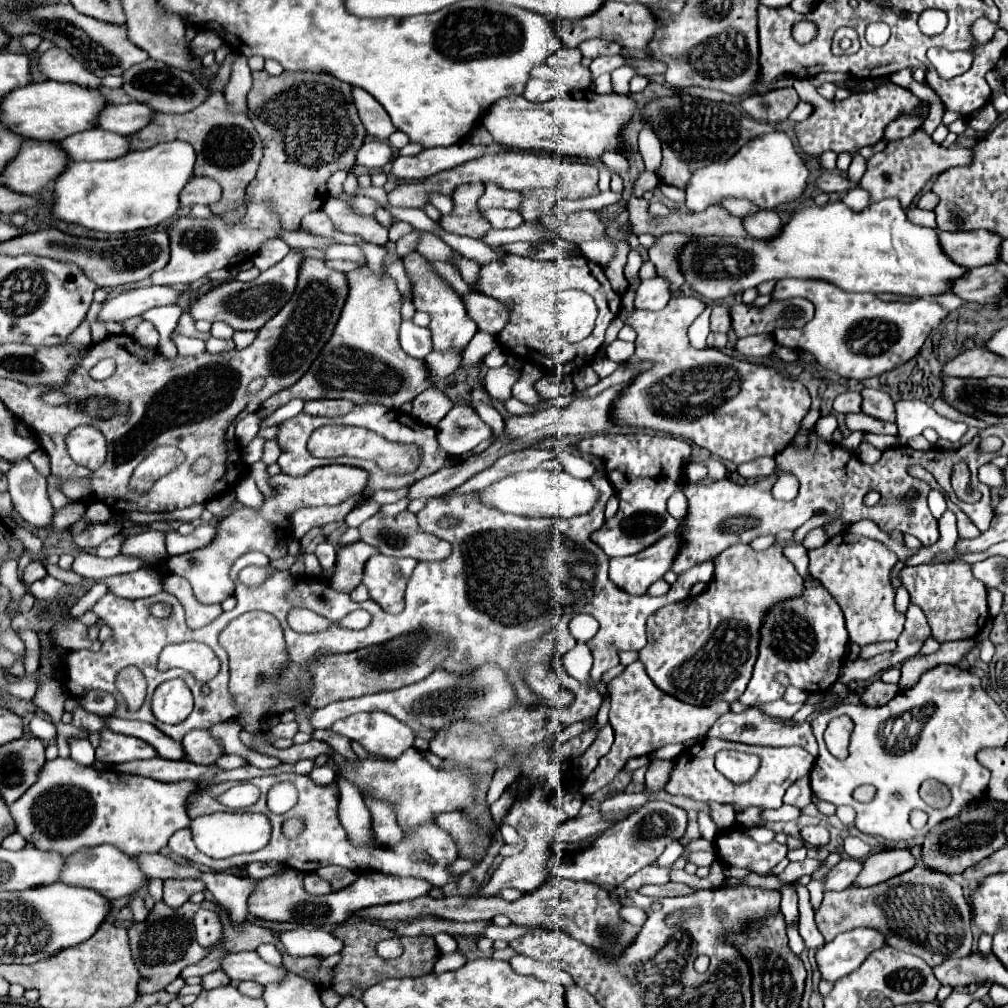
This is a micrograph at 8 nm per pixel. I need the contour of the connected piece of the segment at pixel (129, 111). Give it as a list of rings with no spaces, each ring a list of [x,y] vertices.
[[[136,101],[128,105],[106,105],[98,115],[96,127],[118,135],[130,135],[134,131],[140,131],[152,119],[152,113],[154,109],[144,107]]]

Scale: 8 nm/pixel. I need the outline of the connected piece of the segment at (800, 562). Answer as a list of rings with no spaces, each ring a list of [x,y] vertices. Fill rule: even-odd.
[[[800,543],[786,545],[784,555],[796,565],[796,569],[802,577],[808,577],[808,551],[806,551],[804,545],[800,545]]]

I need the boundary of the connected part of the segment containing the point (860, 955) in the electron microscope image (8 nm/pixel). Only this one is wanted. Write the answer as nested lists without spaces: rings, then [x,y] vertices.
[[[856,929],[856,931],[848,931],[848,933],[840,933],[836,939],[832,939],[830,943],[826,943],[824,947],[820,947],[816,951],[816,963],[820,967],[822,979],[836,983],[838,979],[842,979],[844,975],[856,971],[864,959],[876,949],[884,945],[884,935],[880,935],[880,931],[872,931],[872,929]]]

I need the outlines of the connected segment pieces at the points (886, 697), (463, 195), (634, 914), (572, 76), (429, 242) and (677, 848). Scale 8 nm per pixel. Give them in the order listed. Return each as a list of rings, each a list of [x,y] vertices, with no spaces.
[[[874,681],[870,683],[862,693],[858,693],[860,703],[868,705],[868,707],[882,707],[886,705],[896,691],[900,691],[898,685],[890,685],[890,683],[882,683],[882,681]]]
[[[472,183],[472,185],[460,185],[454,195],[454,213],[442,215],[440,225],[454,235],[468,235],[474,239],[486,237],[488,231],[492,231],[492,225],[480,215],[476,201],[484,193],[484,185]]]
[[[624,907],[624,909],[620,909],[620,919],[626,923],[632,923],[632,925],[642,925],[646,915],[644,915],[644,911],[640,911],[636,907]]]
[[[562,47],[554,55],[550,55],[548,65],[556,71],[558,79],[562,79],[570,89],[588,89],[592,83],[590,71],[580,65],[582,53],[578,49]]]
[[[422,232],[416,251],[422,257],[426,257],[428,261],[448,261],[448,263],[454,263],[452,249],[444,241],[440,241],[439,237],[429,232]]]
[[[680,839],[678,841],[674,841],[674,843],[670,843],[670,847],[666,847],[666,851],[662,853],[662,857],[658,859],[658,865],[660,867],[668,867],[668,865],[672,865],[686,849],[688,849],[688,845],[690,843],[682,843]]]

